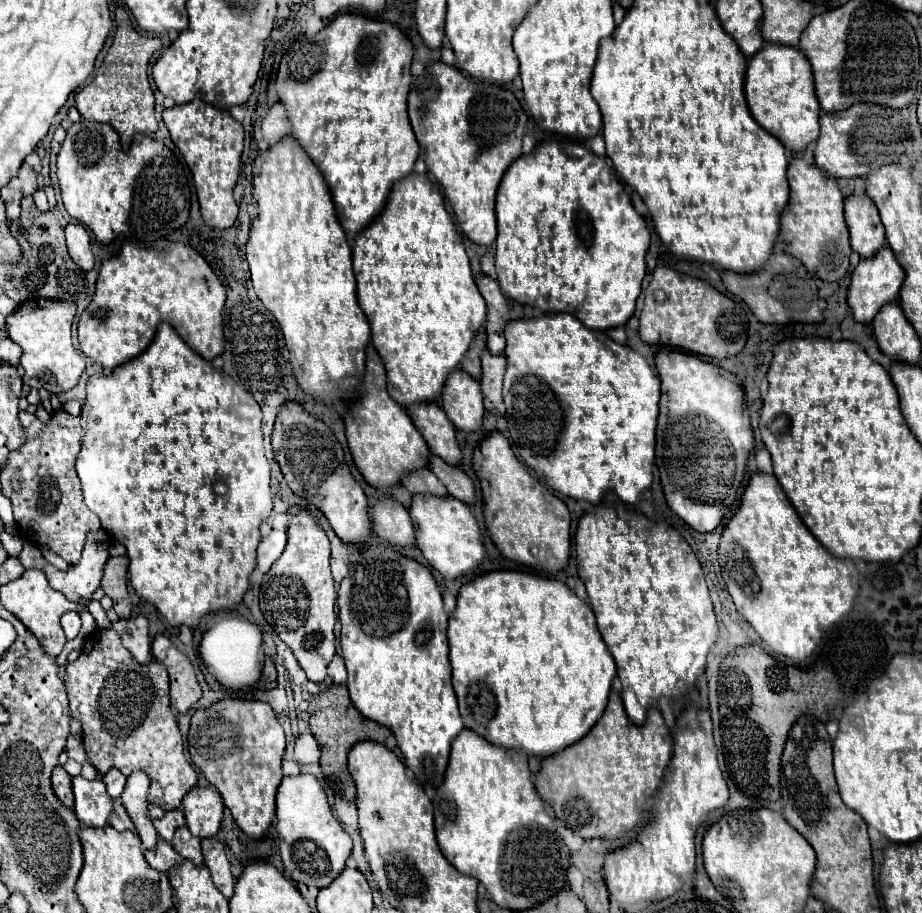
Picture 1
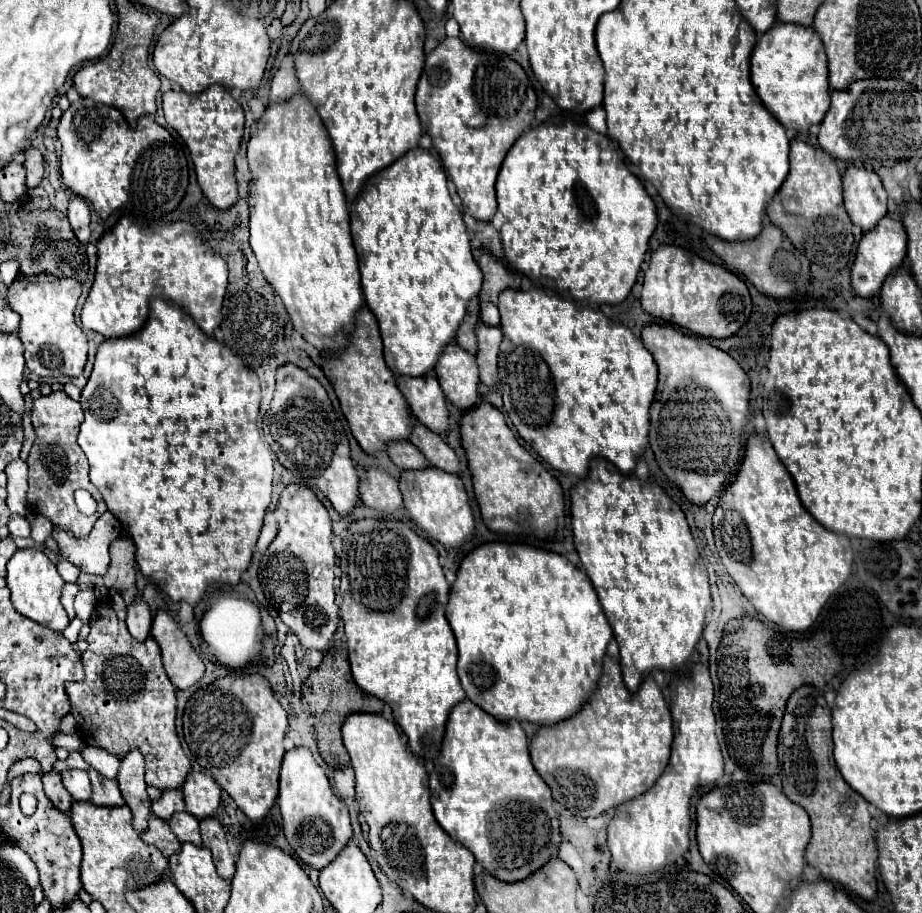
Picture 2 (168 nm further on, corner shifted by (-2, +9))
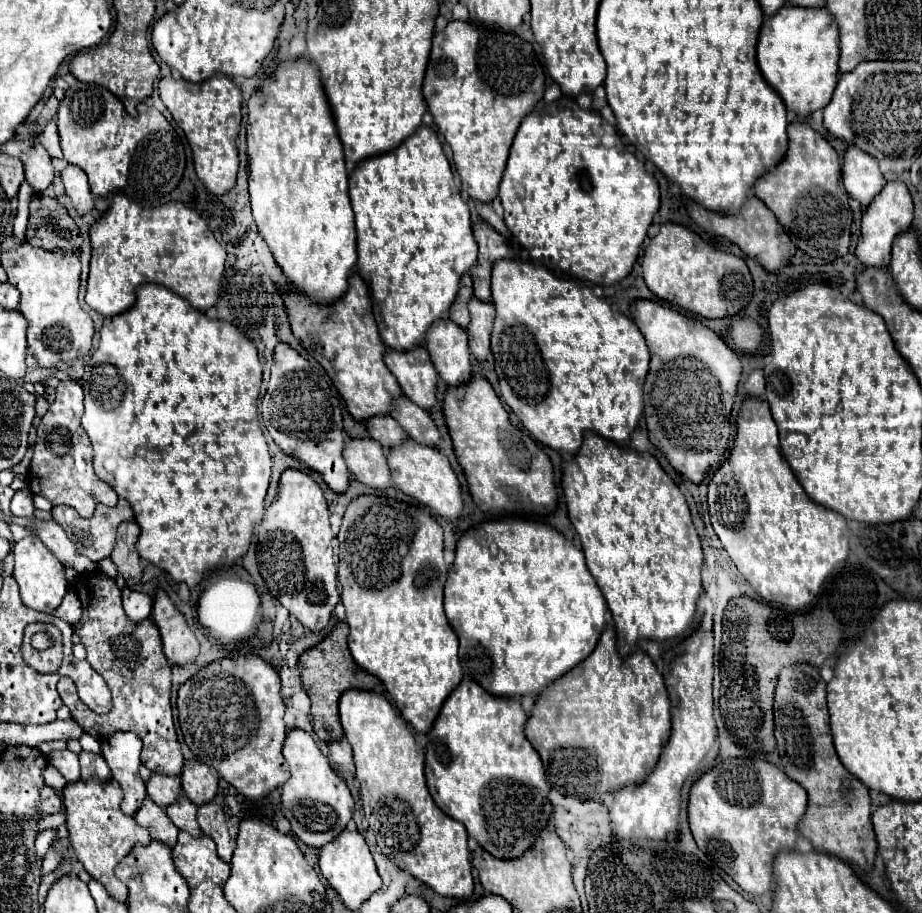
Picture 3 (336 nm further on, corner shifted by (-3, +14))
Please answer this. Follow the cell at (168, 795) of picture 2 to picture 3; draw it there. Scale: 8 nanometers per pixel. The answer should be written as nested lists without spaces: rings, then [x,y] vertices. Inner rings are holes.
[[[152,774],[150,780],[146,782],[146,790],[148,790],[148,798],[154,804],[158,804],[160,808],[166,808],[180,798],[180,792],[182,792],[180,776]]]

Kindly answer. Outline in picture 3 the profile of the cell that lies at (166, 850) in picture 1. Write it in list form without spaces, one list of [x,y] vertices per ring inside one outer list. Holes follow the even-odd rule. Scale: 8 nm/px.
[[[150,798],[144,800],[142,808],[136,812],[136,822],[146,828],[150,832],[150,836],[158,842],[164,842],[166,846],[174,848],[174,842],[178,838],[178,828],[170,822],[170,818],[166,816],[166,812],[156,806]]]

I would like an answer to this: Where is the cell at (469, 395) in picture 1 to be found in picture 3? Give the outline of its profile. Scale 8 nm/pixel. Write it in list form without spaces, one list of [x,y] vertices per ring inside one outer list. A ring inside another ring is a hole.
[[[444,318],[426,332],[426,348],[438,376],[448,386],[462,386],[472,378],[468,336],[458,324]]]

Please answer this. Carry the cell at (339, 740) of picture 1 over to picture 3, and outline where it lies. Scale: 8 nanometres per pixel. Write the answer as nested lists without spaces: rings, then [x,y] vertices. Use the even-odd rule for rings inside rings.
[[[340,622],[330,636],[326,636],[318,646],[310,648],[308,652],[304,652],[300,656],[298,668],[300,668],[300,676],[304,682],[304,690],[308,692],[310,700],[312,700],[312,724],[314,724],[314,732],[318,734],[320,740],[324,742],[338,742],[342,740],[344,732],[342,732],[342,724],[340,724],[340,716],[338,716],[338,700],[342,696],[342,692],[346,690],[378,690],[380,680],[368,672],[364,672],[350,656],[348,650],[348,626],[344,622]]]

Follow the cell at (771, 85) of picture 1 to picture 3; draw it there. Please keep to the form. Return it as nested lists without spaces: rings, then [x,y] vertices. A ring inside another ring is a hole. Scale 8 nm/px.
[[[782,6],[774,16],[766,18],[760,28],[756,60],[764,80],[778,92],[786,110],[792,110],[796,116],[810,116],[816,110],[822,110],[836,88],[838,82],[838,26],[832,22],[828,10],[802,10],[798,6]]]

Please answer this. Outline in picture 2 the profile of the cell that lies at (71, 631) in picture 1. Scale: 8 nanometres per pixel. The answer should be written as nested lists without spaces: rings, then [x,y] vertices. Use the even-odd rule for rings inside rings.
[[[65,583],[65,587],[63,587],[63,597],[61,597],[61,601],[63,601],[63,607],[65,607],[65,611],[67,611],[69,619],[75,619],[73,599],[75,599],[75,595],[77,595],[77,593],[79,593],[77,585],[73,585],[73,583]]]

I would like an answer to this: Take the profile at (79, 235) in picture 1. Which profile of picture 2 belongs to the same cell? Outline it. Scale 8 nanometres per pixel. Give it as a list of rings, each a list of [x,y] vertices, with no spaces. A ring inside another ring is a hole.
[[[71,197],[69,201],[69,211],[67,211],[67,217],[69,217],[69,223],[77,235],[77,239],[81,243],[87,243],[89,241],[89,221],[91,221],[91,211],[89,211],[89,205],[83,197]]]

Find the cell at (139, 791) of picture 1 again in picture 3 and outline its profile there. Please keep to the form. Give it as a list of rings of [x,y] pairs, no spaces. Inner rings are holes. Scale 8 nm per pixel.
[[[116,732],[102,742],[102,756],[112,770],[112,778],[120,782],[124,790],[122,812],[134,816],[146,800],[146,786],[138,774],[142,740],[134,732]]]

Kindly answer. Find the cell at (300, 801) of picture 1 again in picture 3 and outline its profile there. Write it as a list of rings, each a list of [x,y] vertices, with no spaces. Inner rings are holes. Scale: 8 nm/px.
[[[290,730],[284,742],[284,758],[290,764],[290,780],[282,786],[282,814],[292,824],[292,832],[304,844],[322,848],[332,842],[352,820],[354,798],[346,782],[330,768],[314,738],[304,730]]]

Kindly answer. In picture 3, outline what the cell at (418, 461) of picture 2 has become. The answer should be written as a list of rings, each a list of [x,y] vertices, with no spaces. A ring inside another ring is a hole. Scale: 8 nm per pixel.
[[[376,416],[368,420],[366,428],[370,436],[378,440],[384,448],[394,448],[408,440],[408,434],[402,430],[402,426],[398,426],[398,422],[394,422],[392,416]]]

